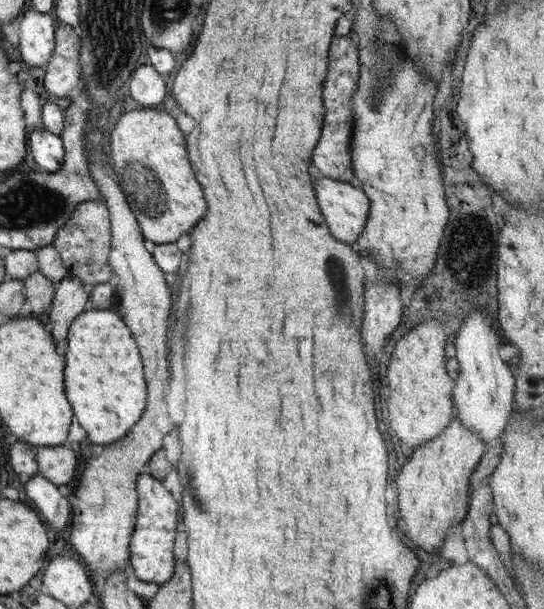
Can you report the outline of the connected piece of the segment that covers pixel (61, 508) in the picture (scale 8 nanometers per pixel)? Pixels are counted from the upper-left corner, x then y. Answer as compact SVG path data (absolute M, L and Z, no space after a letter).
M38 474L26 483L26 494L36 505L38 513L58 531L66 529L72 515L72 507L68 498L60 493L57 485Z

